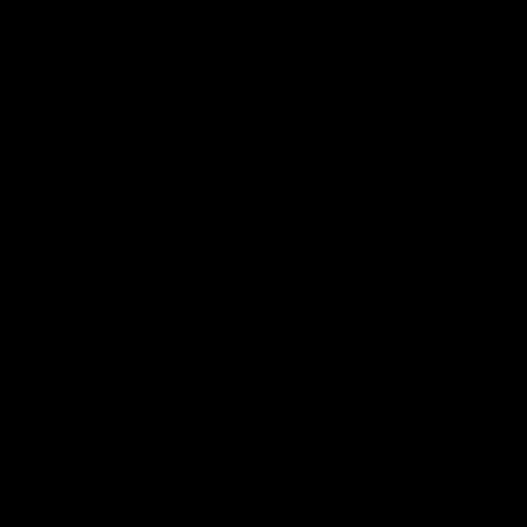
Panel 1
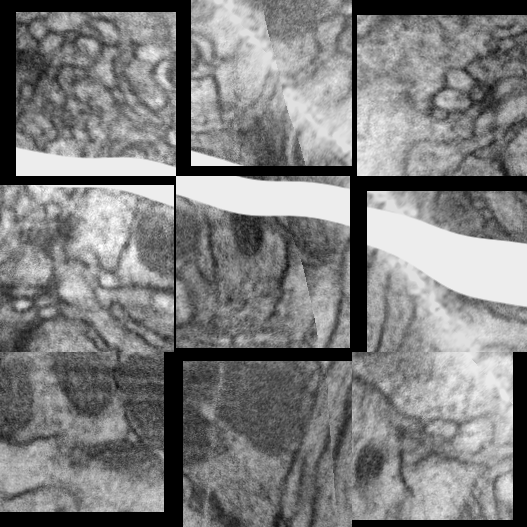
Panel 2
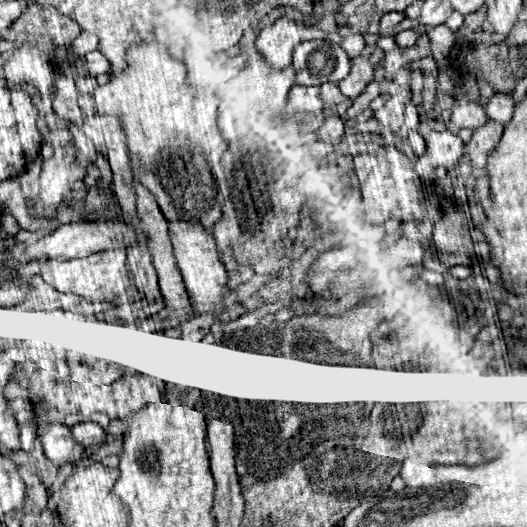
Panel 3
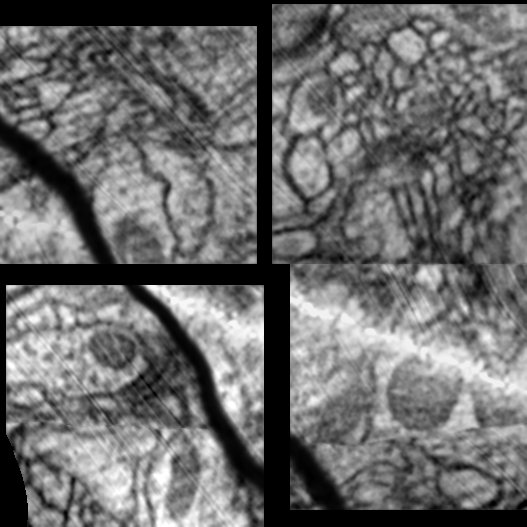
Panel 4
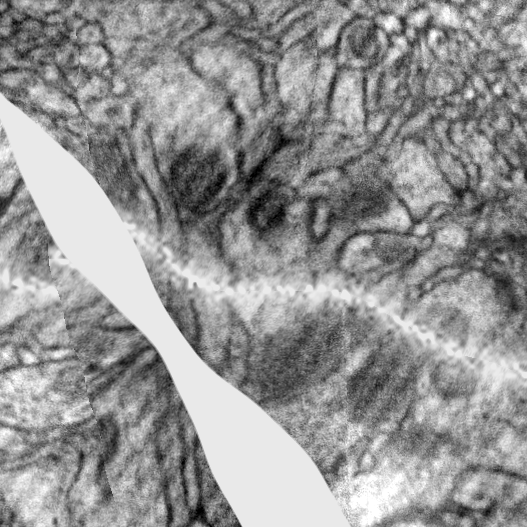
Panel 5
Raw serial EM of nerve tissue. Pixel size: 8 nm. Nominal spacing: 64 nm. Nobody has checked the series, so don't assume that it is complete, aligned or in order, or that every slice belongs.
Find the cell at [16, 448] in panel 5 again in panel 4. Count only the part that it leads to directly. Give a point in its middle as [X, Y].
[29, 395]

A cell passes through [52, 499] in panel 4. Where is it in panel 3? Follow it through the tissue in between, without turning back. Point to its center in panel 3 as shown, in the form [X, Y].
[7, 493]

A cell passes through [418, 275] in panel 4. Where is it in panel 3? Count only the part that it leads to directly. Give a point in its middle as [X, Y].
[407, 252]

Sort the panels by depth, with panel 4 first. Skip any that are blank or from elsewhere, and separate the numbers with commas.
4, 5, 2, 3

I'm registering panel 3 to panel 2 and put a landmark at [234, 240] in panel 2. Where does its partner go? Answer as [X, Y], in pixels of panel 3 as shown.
[272, 227]

